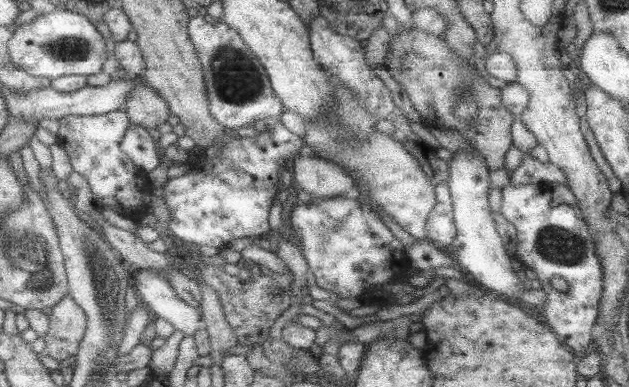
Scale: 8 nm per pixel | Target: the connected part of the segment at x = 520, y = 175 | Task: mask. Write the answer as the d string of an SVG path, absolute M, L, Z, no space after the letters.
M526 151L522 153L520 163L510 174L509 182L518 184L543 183L550 186L556 183L565 184L566 175L558 166L550 162L542 163L534 159L530 155L530 151Z

